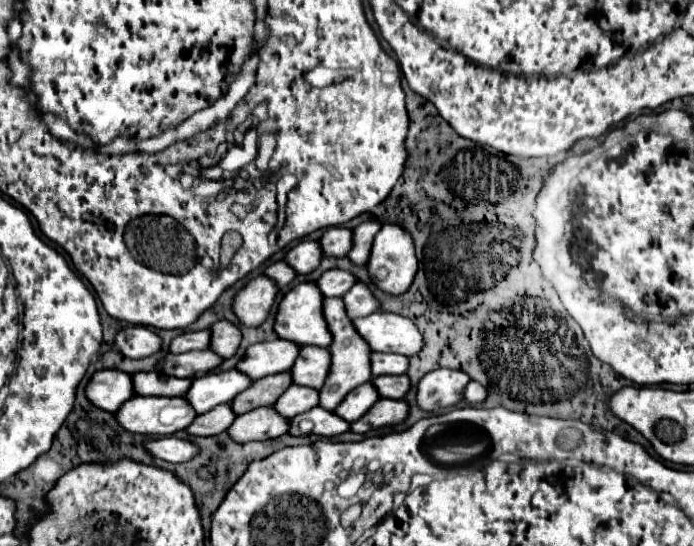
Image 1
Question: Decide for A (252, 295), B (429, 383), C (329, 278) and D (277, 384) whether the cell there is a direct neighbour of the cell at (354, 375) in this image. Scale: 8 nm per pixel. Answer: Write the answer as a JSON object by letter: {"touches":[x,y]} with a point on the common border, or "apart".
{"A":"apart","B":"apart","C":{"touches":[333,296]},"D":"apart"}

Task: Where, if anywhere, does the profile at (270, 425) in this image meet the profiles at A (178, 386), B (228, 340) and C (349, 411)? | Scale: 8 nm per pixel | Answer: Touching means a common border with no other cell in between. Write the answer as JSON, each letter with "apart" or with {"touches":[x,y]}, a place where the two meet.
{"A":"apart","B":"apart","C":"apart"}

